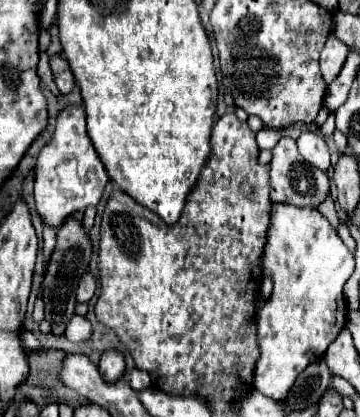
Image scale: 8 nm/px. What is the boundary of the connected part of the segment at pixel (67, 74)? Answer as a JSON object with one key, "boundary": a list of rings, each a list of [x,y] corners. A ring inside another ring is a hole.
{"boundary":[[[52,56],[50,58],[50,68],[52,68],[54,82],[56,82],[58,90],[62,94],[70,94],[72,88],[74,88],[74,76],[72,76],[72,70],[70,70],[68,62],[62,56]]]}

